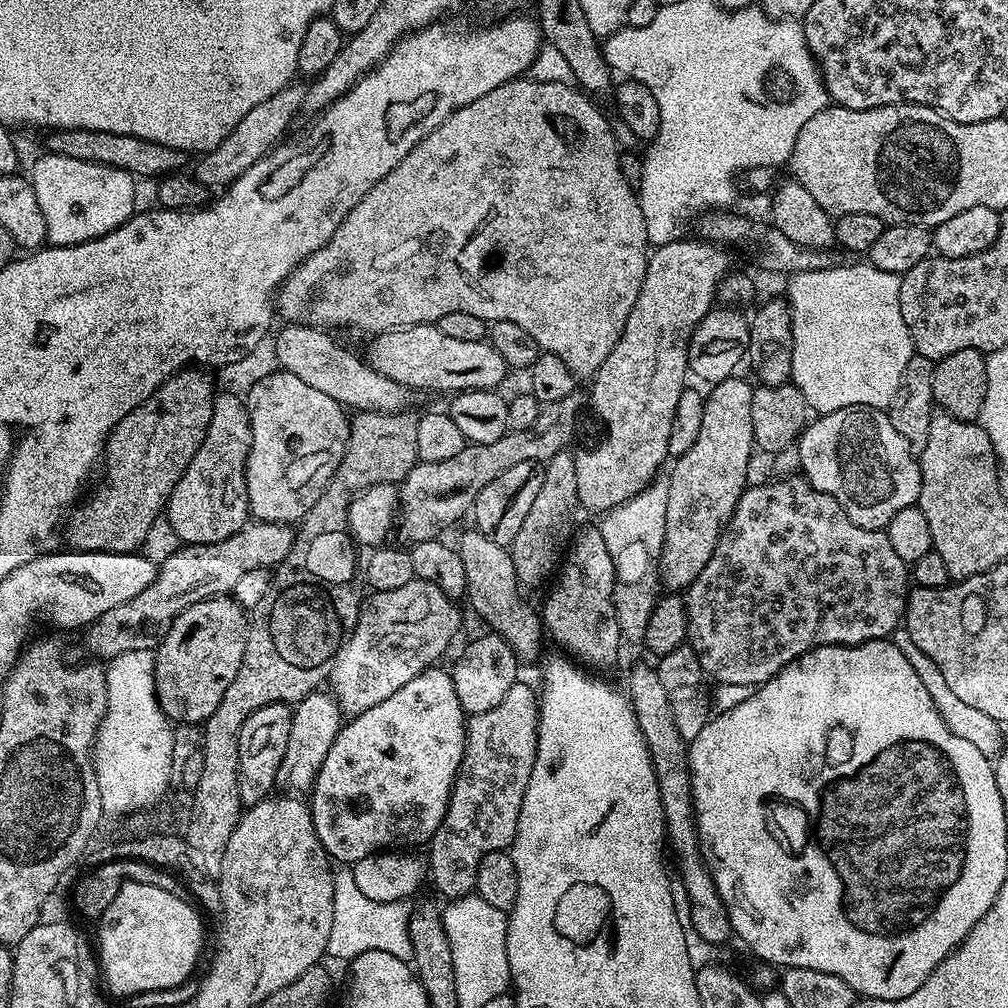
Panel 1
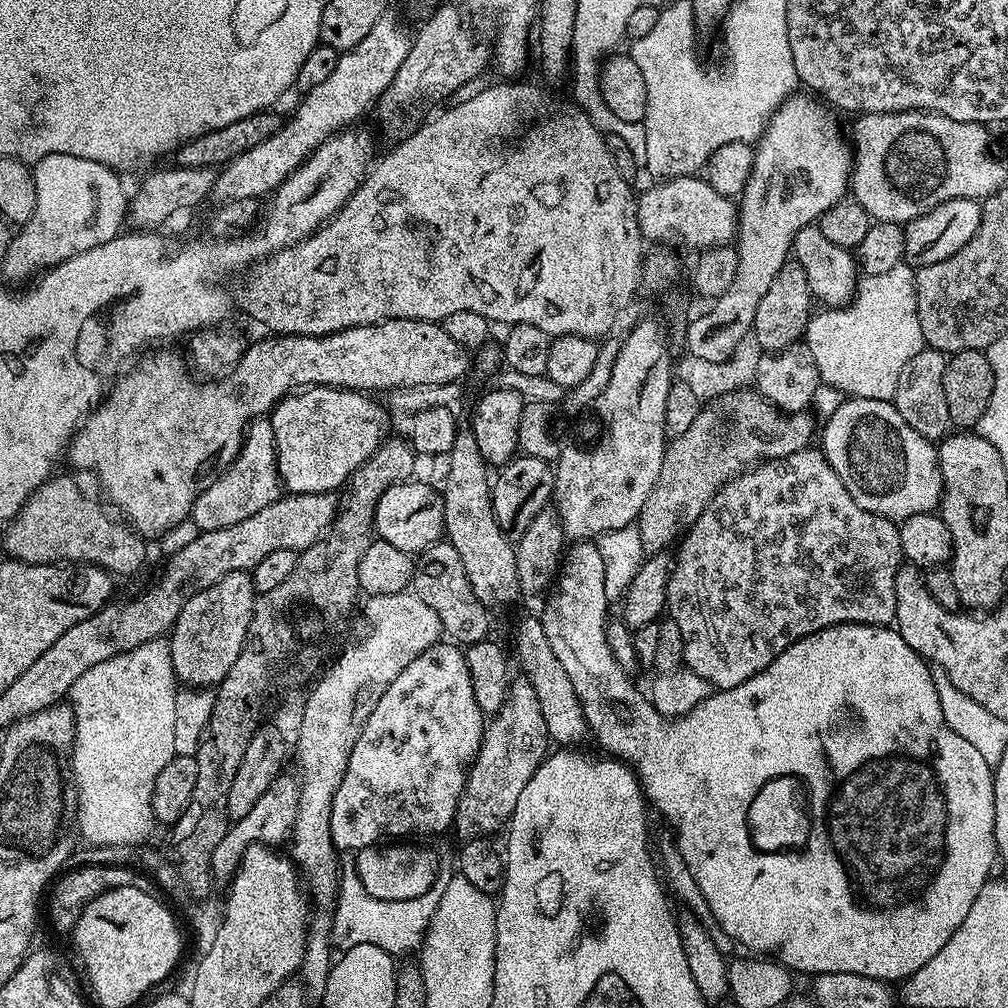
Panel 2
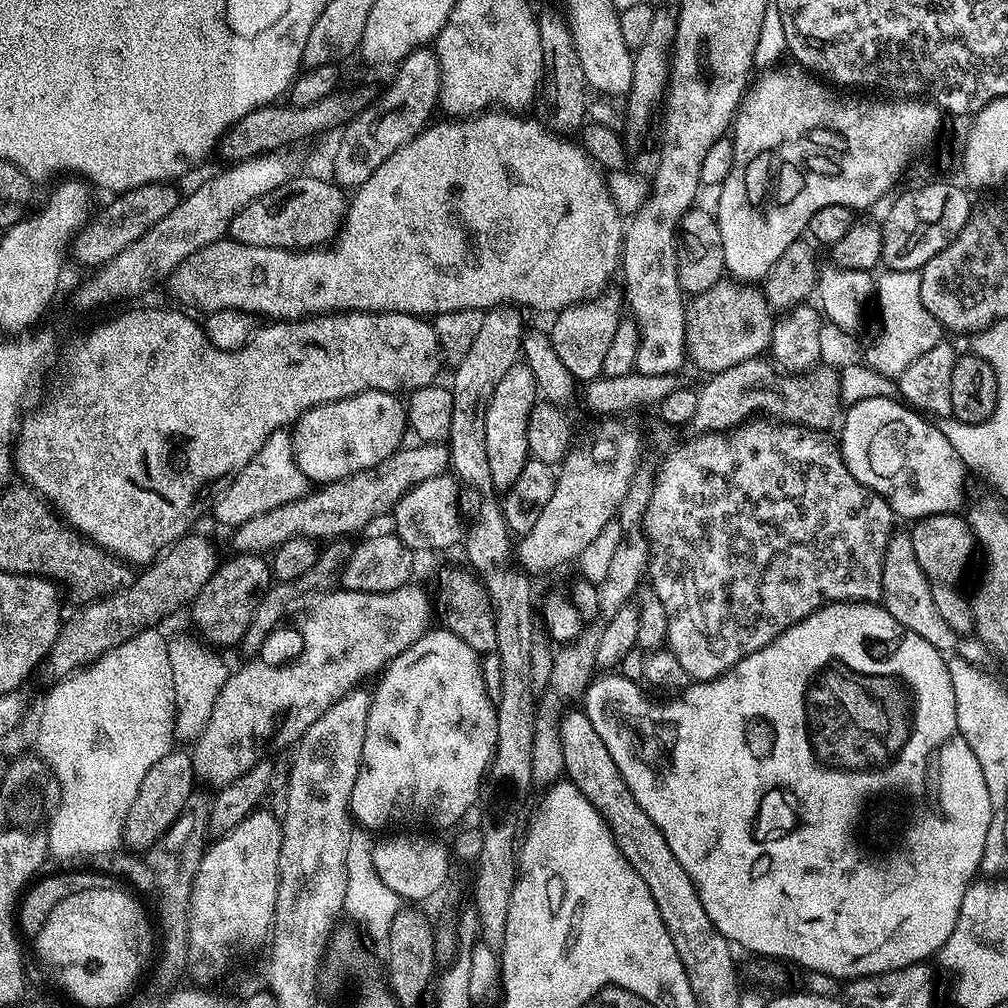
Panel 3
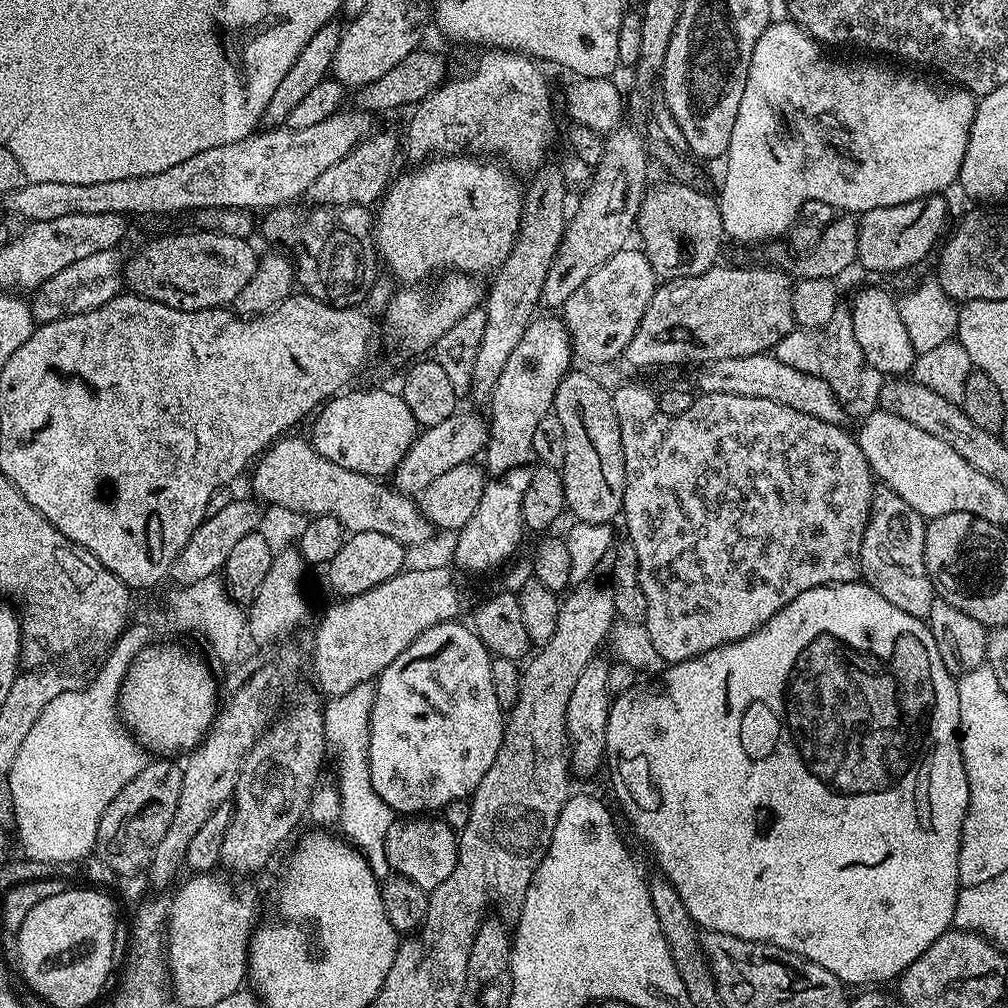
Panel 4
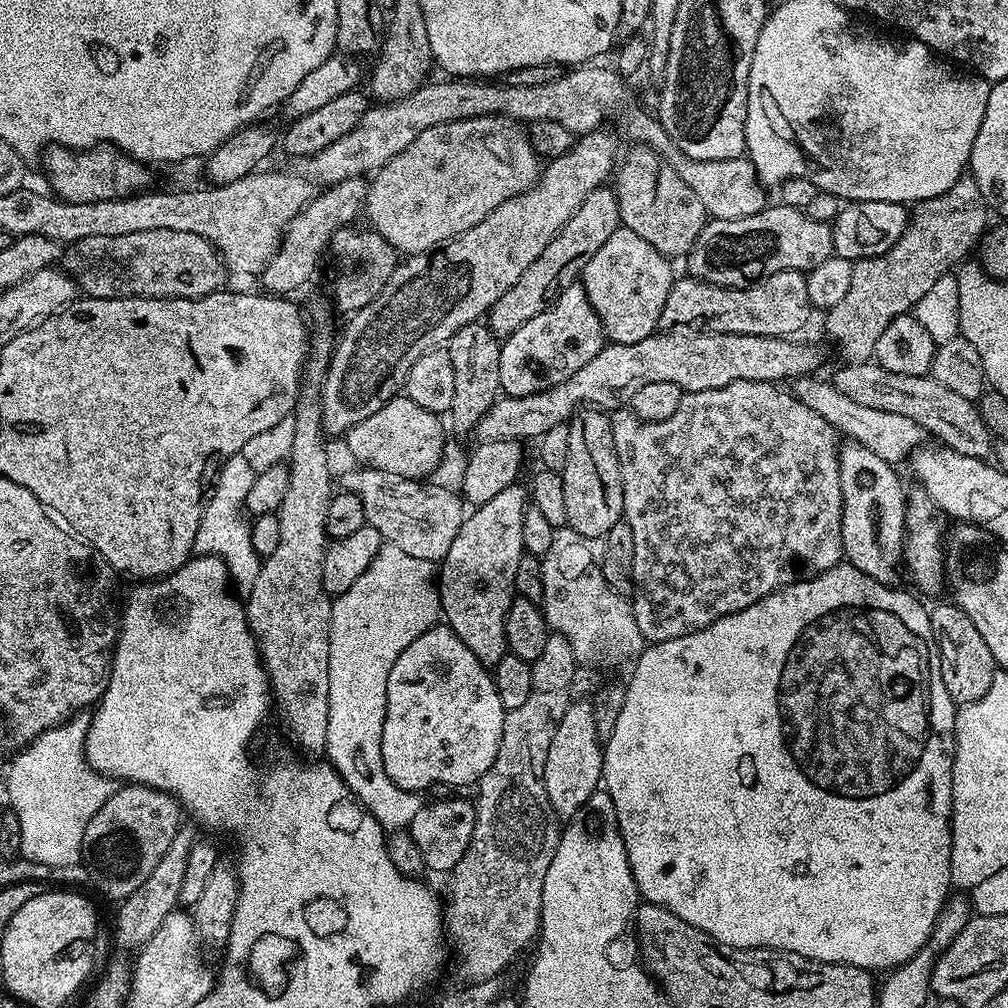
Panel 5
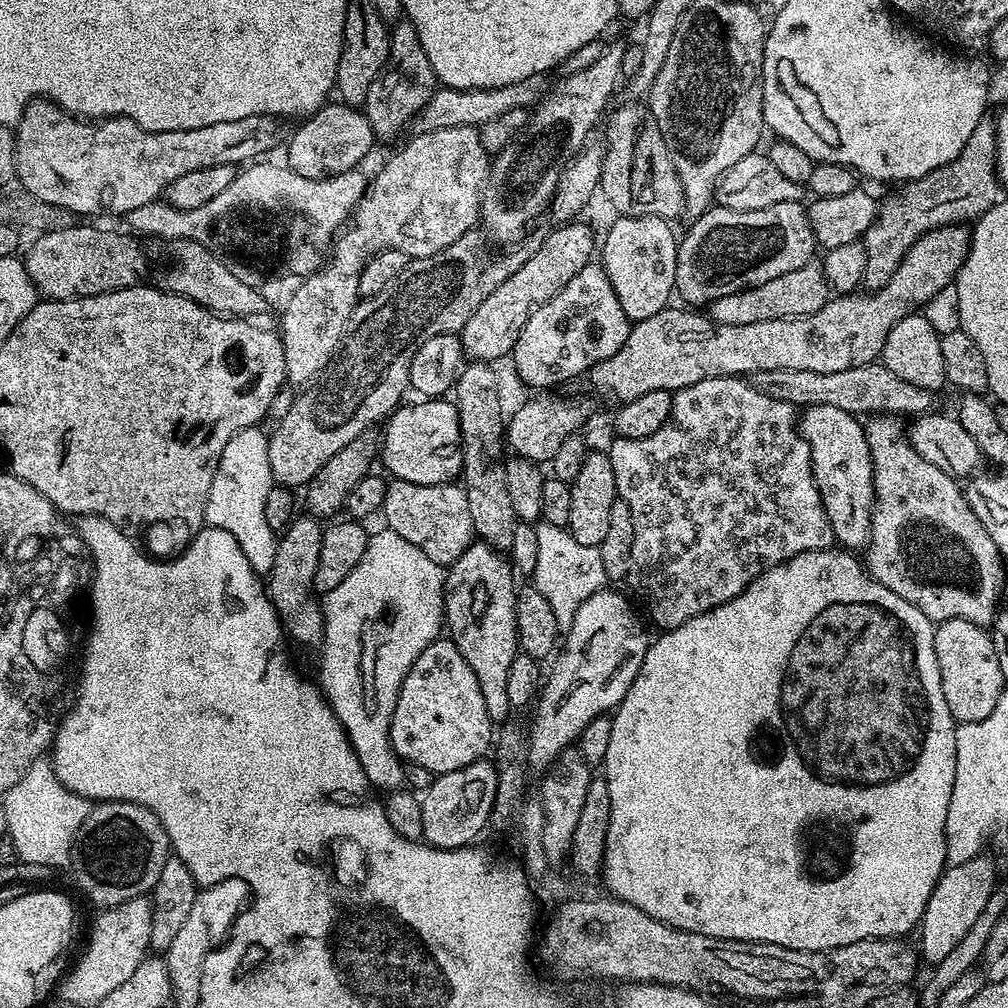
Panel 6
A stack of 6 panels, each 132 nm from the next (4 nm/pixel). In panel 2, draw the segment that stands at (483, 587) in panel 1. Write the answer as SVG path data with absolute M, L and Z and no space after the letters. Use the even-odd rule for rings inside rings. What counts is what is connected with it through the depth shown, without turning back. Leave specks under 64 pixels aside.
M533 614L528 616L516 628L516 656L514 652L514 660L520 663L520 668L524 671L523 679L530 686L534 686L535 692L538 693L538 702L542 706L542 718L546 718L546 730L549 737L553 741L556 740L560 746L576 746L580 739L585 735L589 735L590 729L584 711L580 705L578 694L574 690L574 682L570 682L570 678L566 674L566 670L562 670L562 662L558 662L558 657L554 655L554 649L550 647L550 641L546 638L546 630L542 626L539 615Z

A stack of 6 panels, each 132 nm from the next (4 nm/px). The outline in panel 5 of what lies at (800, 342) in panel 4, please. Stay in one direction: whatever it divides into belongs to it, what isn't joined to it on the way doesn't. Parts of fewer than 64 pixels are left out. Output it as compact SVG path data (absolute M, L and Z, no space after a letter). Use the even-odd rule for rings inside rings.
M962 178L948 192L938 194L933 200L919 201L911 209L907 230L886 254L855 261L850 290L837 305L827 309L828 317L824 320L829 338L840 347L841 361L869 363L882 330L890 326L893 318L911 313L922 294L938 278L949 275L971 248L973 251L977 247L989 227L988 216L990 209L982 190L970 178Z

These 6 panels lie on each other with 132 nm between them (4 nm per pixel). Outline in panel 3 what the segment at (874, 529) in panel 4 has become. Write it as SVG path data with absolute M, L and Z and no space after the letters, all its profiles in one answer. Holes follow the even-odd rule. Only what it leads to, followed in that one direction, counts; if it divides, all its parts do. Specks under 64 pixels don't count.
M893 531L886 546L886 554L882 562L882 603L884 609L900 623L904 632L918 634L918 638L926 638L930 646L941 650L947 649L947 644L954 640L954 633L946 622L938 615L932 597L932 584L928 575L918 566L918 557L914 555L914 542L907 531Z

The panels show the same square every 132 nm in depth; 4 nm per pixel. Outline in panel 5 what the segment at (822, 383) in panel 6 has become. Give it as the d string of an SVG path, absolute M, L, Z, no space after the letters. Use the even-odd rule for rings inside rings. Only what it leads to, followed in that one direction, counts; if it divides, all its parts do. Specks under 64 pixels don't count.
M875 362L845 363L840 367L844 368L837 370L836 377L831 377L830 383L838 390L838 394L844 394L851 401L858 402L858 406L902 414L924 429L929 437L937 436L941 445L953 448L963 456L988 460L993 455L993 437L989 436L975 403L962 398L962 394L954 394L954 390L946 390L946 386L933 380L931 375L894 374Z

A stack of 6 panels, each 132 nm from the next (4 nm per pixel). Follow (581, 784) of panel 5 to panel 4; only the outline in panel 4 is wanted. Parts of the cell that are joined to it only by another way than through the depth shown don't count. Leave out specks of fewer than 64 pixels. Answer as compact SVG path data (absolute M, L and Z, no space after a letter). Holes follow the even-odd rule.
M593 658L586 662L586 670L578 677L570 703L566 706L566 730L568 731L568 755L570 768L580 776L592 776L606 760L606 722L610 707L610 663L607 659Z

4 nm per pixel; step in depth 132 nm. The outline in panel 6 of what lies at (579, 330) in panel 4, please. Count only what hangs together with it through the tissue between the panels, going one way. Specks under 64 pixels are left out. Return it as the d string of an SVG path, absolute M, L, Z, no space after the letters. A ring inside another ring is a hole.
M617 215L616 221L608 228L604 236L604 249L599 249L598 256L606 270L606 278L622 306L629 322L645 320L662 309L669 307L671 296L676 287L676 249L677 233L672 233L673 225L657 216L622 216Z

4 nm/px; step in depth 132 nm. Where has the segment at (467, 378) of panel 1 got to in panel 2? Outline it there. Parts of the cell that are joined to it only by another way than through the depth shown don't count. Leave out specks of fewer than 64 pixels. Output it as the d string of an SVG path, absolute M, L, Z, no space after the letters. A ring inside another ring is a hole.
M384 320L381 324L344 328L341 332L332 332L328 336L281 336L276 334L268 339L272 340L260 340L257 344L255 342L249 343L248 349L244 352L244 357L236 363L235 368L231 372L219 378L205 379L203 382L193 378L185 357L183 360L172 349L175 347L160 346L147 354L141 355L135 367L123 373L116 383L108 389L104 399L84 417L66 449L66 460L69 460L76 468L93 468L96 471L96 476L100 479L100 484L104 487L105 494L125 512L123 515L131 521L141 536L145 538L164 536L171 528L178 527L183 520L187 521L191 517L192 504L196 501L196 495L207 484L211 484L221 470L227 468L232 463L232 459L240 452L240 443L244 440L244 433L248 425L257 418L267 417L285 396L309 386L327 386L341 390L363 392L365 394L380 394L376 392L384 392L387 388L403 390L422 386L423 384L460 382L464 380L463 376L467 374L468 367L471 364L473 367L474 364L473 357L472 360L468 357L471 356L469 349L458 346L458 342L454 342L454 338L450 338L450 334L446 334L444 327L431 320Z

